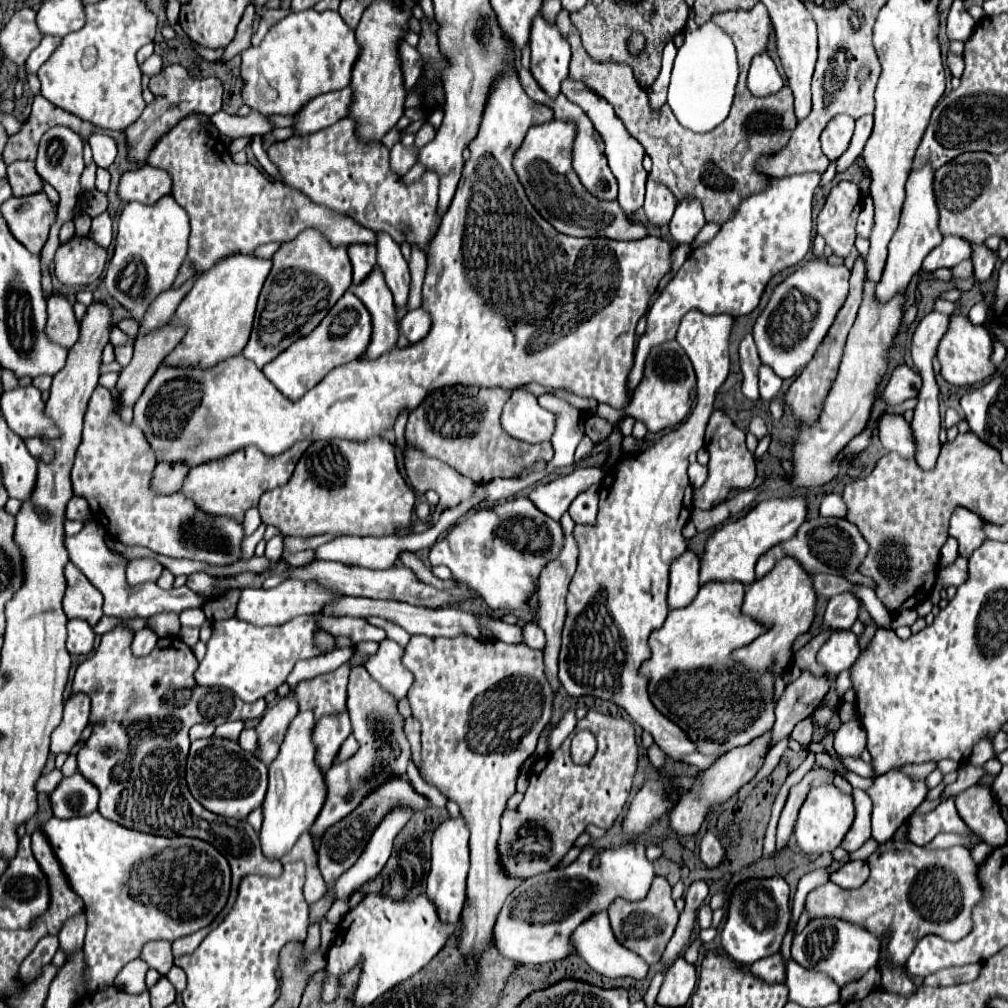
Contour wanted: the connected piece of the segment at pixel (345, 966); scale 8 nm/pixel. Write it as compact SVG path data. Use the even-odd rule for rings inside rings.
M379 894L365 896L355 910L349 910L345 914L337 928L335 942L327 952L321 1000L333 1002L341 990L339 978L353 970L353 966L361 964L359 982L351 992L351 1002L355 1006L371 1004L393 986L425 968L457 928L459 924L451 926L439 922L435 906L429 904L429 898L425 894L419 894L413 902L393 902L389 896Z

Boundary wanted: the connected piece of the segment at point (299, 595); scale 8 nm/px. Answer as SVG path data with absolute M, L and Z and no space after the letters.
M285 580L281 582L277 588L271 590L263 590L263 588L245 588L241 592L241 598L237 602L237 610L235 610L235 618L245 620L253 626L277 626L287 622L289 618L301 616L301 614L317 614L321 612L321 606L329 600L333 600L339 592L331 592L325 590L317 584L303 584L299 580Z

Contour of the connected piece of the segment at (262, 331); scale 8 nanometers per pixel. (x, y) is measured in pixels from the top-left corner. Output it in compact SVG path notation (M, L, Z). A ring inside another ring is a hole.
M313 228L303 230L295 240L285 242L271 260L273 268L261 290L253 332L243 350L243 356L253 360L257 368L263 368L295 340L307 336L325 318L325 312L345 294L353 278L347 248L331 246Z

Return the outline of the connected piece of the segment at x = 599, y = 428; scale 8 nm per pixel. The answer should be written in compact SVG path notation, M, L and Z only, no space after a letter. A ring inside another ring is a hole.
M589 416L587 422L585 422L585 432L587 436L593 440L593 442L603 442L607 436L609 436L609 430L611 430L611 424L601 420L599 416Z

